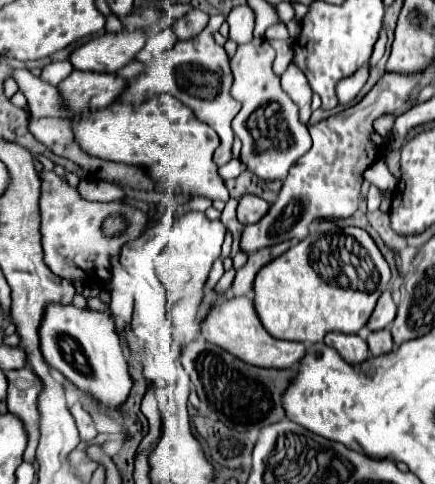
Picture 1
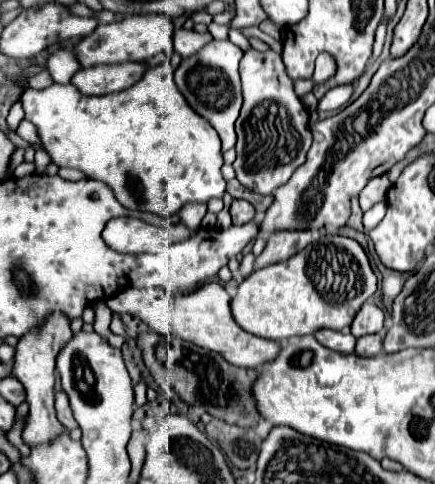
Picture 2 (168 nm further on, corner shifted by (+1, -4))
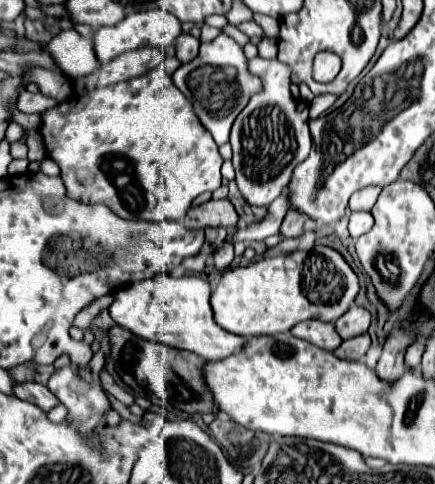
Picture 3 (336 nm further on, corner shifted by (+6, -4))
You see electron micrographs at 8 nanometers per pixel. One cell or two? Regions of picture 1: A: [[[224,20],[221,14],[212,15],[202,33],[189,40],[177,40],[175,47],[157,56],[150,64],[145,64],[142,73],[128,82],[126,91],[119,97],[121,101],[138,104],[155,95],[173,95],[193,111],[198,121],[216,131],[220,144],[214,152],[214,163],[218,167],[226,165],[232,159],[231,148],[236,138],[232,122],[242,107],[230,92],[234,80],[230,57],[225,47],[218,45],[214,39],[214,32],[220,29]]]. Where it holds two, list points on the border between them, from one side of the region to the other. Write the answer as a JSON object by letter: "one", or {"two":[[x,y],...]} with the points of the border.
{"A":"one"}

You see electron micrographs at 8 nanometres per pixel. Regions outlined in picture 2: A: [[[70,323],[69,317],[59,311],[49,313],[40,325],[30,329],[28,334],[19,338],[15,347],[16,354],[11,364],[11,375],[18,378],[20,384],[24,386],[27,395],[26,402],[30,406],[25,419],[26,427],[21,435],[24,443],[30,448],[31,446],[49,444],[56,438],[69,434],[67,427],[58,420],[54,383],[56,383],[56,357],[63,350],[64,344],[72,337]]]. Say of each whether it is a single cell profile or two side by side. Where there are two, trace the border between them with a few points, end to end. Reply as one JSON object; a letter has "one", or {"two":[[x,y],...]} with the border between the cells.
{"A":"one"}

